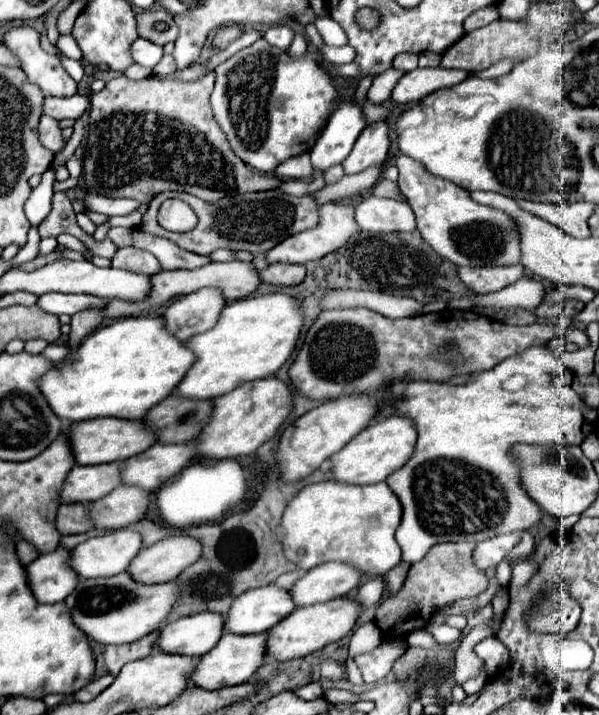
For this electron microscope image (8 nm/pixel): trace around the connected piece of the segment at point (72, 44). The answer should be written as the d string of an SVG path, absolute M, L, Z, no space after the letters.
M61 35L57 40L57 47L63 54L74 60L81 60L82 53L75 39L71 35Z

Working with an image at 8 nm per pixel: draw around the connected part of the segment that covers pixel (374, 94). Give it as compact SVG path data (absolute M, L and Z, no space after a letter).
M387 69L387 73L381 73L379 77L375 77L369 93L367 93L367 99L375 105L381 105L383 101L387 101L391 97L391 91L393 87L397 85L397 81L405 75L405 71L399 71L399 69Z

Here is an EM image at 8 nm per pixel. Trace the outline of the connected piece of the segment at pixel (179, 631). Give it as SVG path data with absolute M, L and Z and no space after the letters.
M197 613L181 617L161 629L159 647L165 653L181 653L201 657L209 653L223 637L223 615L219 613Z

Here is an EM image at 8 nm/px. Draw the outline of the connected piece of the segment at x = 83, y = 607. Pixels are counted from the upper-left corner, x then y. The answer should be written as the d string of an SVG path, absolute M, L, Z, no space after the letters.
M125 571L115 577L105 577L105 579L81 579L75 591L65 599L65 603L73 615L75 625L83 629L89 639L93 641L115 639L113 643L107 643L107 641L97 641L97 643L123 645L123 643L133 643L153 633L167 619L167 615L171 613L179 597L181 597L179 581L143 585L143 583L137 583L131 577L131 573Z

